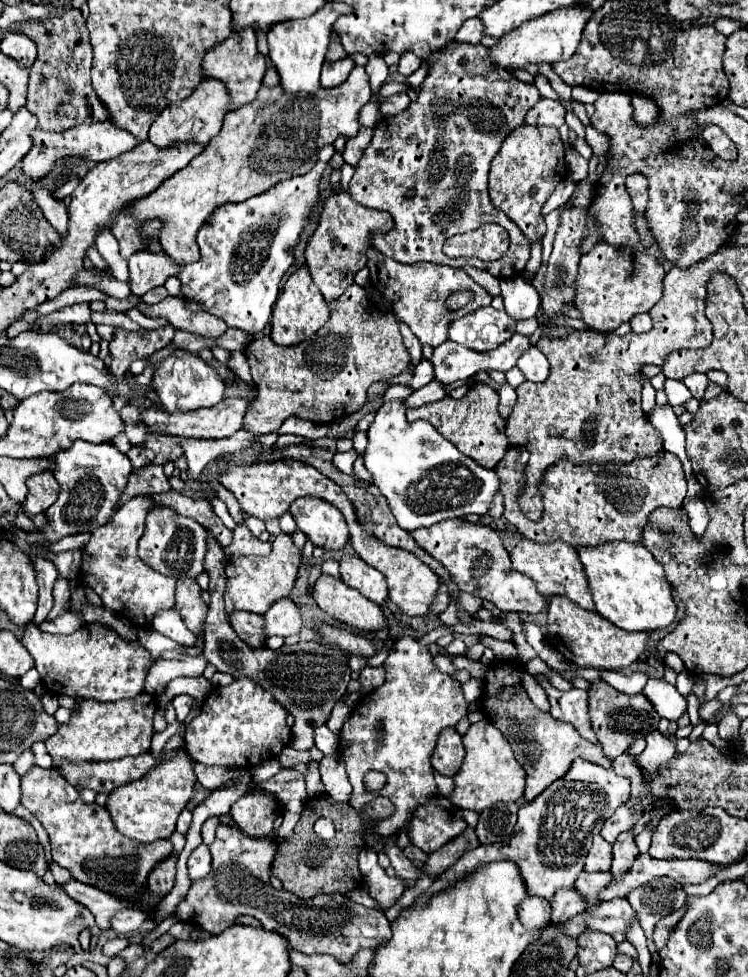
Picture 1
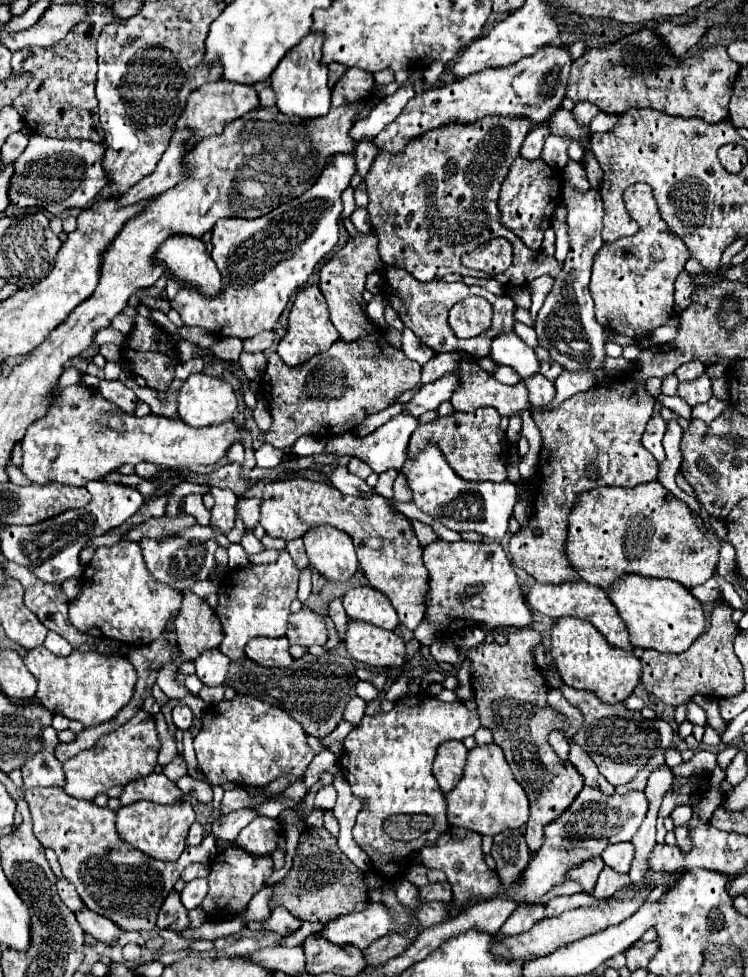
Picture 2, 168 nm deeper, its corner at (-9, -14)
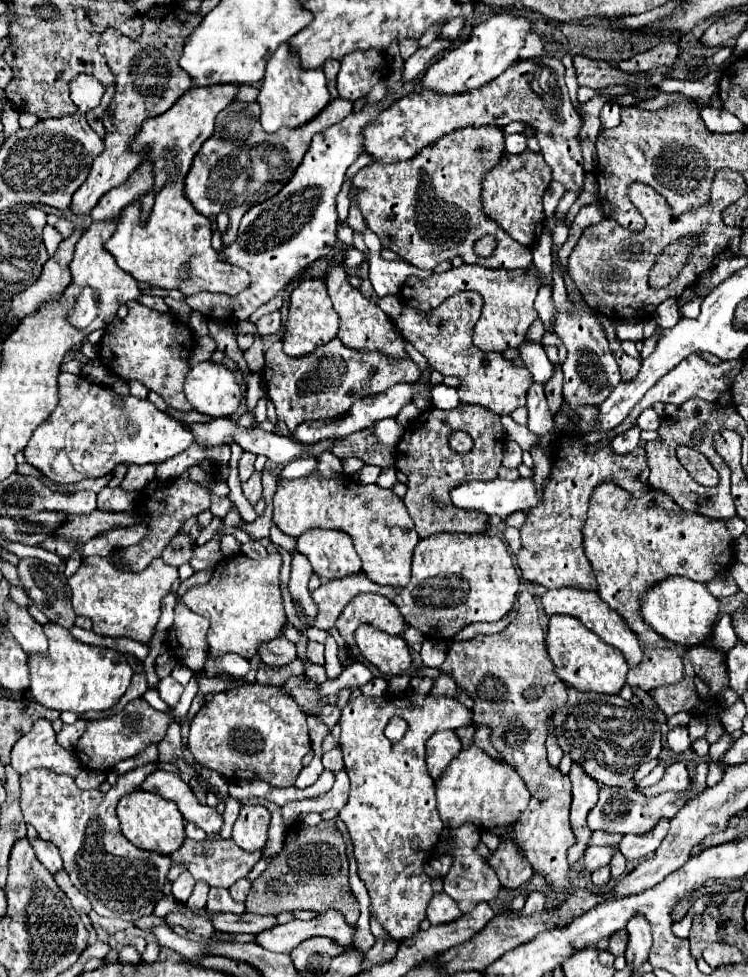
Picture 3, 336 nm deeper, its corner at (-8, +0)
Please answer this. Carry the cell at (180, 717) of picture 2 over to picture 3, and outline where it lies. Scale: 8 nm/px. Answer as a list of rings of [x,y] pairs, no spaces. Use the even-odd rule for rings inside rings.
[[[169,675],[169,677],[159,679],[157,693],[159,693],[159,697],[161,697],[169,707],[173,707],[173,705],[179,701],[179,697],[181,697],[183,687],[181,687],[181,685],[179,685],[179,683]]]

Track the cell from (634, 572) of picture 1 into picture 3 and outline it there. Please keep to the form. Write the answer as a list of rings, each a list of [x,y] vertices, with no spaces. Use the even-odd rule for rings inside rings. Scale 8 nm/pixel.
[[[669,577],[669,581],[661,581],[661,585],[649,589],[649,593],[645,593],[641,601],[641,613],[645,623],[651,625],[661,637],[683,647],[703,645],[713,637],[719,609],[721,601],[709,593],[705,583],[695,583],[685,577]]]

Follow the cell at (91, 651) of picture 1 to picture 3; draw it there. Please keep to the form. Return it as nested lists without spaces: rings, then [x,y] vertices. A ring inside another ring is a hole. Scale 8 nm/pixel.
[[[45,623],[43,631],[49,639],[49,657],[29,657],[29,689],[37,703],[47,709],[83,715],[91,709],[109,709],[123,697],[133,675],[133,669],[123,653],[107,647],[85,645],[73,639],[71,633],[57,623]]]

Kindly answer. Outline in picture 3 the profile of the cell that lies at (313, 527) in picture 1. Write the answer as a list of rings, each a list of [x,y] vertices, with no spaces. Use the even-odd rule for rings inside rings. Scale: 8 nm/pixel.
[[[311,529],[309,533],[303,533],[297,537],[297,549],[301,555],[305,555],[313,567],[313,573],[321,579],[333,581],[341,579],[347,575],[357,575],[361,571],[361,559],[353,547],[353,541],[349,535],[341,531],[331,531],[331,529]]]

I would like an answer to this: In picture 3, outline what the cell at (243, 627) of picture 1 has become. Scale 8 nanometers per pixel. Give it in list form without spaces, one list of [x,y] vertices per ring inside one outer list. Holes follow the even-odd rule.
[[[279,635],[277,639],[261,645],[259,655],[261,655],[261,661],[269,667],[283,667],[297,659],[297,649],[291,641],[287,641],[287,637]]]

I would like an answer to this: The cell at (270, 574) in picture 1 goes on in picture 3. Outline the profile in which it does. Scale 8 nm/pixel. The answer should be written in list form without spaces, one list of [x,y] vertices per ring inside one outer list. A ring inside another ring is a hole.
[[[271,553],[265,559],[253,561],[247,555],[235,555],[223,559],[209,579],[201,587],[191,587],[183,593],[181,601],[199,615],[205,615],[211,621],[207,643],[209,657],[217,659],[225,653],[237,653],[241,657],[253,657],[257,649],[275,639],[281,633],[285,623],[283,597],[279,589],[279,571],[281,555]]]

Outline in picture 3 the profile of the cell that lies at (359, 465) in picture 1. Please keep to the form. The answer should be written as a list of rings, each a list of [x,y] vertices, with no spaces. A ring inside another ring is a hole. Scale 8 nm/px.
[[[365,465],[365,467],[357,473],[357,481],[359,481],[361,485],[369,485],[369,483],[373,483],[373,481],[379,477],[379,473],[381,473],[381,469],[371,467],[371,465]]]

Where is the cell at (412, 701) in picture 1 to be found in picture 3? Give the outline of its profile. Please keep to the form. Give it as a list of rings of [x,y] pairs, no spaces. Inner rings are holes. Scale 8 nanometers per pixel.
[[[413,691],[381,697],[357,695],[351,697],[341,709],[339,747],[343,751],[345,773],[351,779],[351,793],[347,805],[339,811],[339,819],[345,823],[353,839],[357,873],[367,887],[371,913],[381,923],[381,927],[397,941],[413,937],[419,931],[419,923],[425,919],[425,909],[435,895],[431,879],[425,875],[425,863],[435,855],[435,845],[445,829],[435,805],[435,781],[425,767],[425,743],[435,731],[459,729],[463,725],[471,725],[471,711],[463,707],[457,699],[421,695]],[[393,715],[405,719],[409,725],[407,733],[397,743],[391,743],[383,733],[387,721]]]

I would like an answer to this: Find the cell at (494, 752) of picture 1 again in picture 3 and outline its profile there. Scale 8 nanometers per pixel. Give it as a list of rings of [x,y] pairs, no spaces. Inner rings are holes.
[[[475,745],[463,749],[435,781],[437,809],[447,829],[457,829],[465,823],[473,823],[481,831],[493,831],[495,827],[513,825],[529,803],[529,791],[521,777],[507,763],[491,759]]]

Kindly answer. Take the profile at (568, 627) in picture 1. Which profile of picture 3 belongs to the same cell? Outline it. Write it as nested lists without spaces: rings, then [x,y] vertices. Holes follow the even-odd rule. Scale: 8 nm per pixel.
[[[553,615],[549,619],[547,637],[545,637],[545,649],[549,653],[549,659],[555,665],[557,677],[561,681],[577,691],[591,691],[591,693],[605,693],[615,695],[625,685],[625,677],[629,667],[625,665],[625,659],[617,649],[611,645],[605,645],[595,637],[595,633],[589,633],[585,625],[581,625],[575,617],[565,615]]]

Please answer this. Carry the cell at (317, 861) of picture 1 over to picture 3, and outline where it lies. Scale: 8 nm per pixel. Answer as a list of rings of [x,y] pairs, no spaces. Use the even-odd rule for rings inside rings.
[[[321,821],[311,827],[295,823],[287,831],[281,853],[269,863],[269,867],[251,883],[251,891],[245,899],[245,909],[259,915],[277,915],[283,911],[315,911],[325,913],[337,909],[343,913],[347,925],[357,925],[359,903],[349,891],[349,865],[345,855],[345,839],[335,821]]]

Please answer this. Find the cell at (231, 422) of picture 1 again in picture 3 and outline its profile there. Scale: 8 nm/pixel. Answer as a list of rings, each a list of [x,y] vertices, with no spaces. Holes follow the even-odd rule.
[[[59,373],[57,379],[59,385],[59,401],[57,407],[51,411],[51,415],[33,431],[27,447],[25,447],[25,459],[29,465],[39,469],[47,479],[53,483],[77,483],[81,479],[95,479],[111,475],[117,465],[145,465],[145,463],[163,463],[179,453],[183,453],[189,445],[193,445],[193,435],[171,415],[155,409],[153,403],[139,397],[125,397],[113,391],[107,385],[97,385],[87,381],[81,375],[71,373]]]

